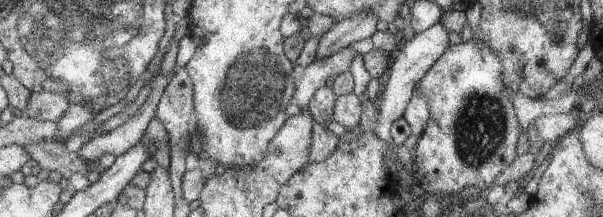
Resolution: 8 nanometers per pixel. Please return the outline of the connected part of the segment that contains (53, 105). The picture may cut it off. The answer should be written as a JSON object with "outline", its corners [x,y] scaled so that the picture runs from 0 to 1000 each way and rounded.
{"outline":[[[76,415],[51,438],[40,535],[66,558],[98,562],[116,479],[118,465],[106,433]]]}

